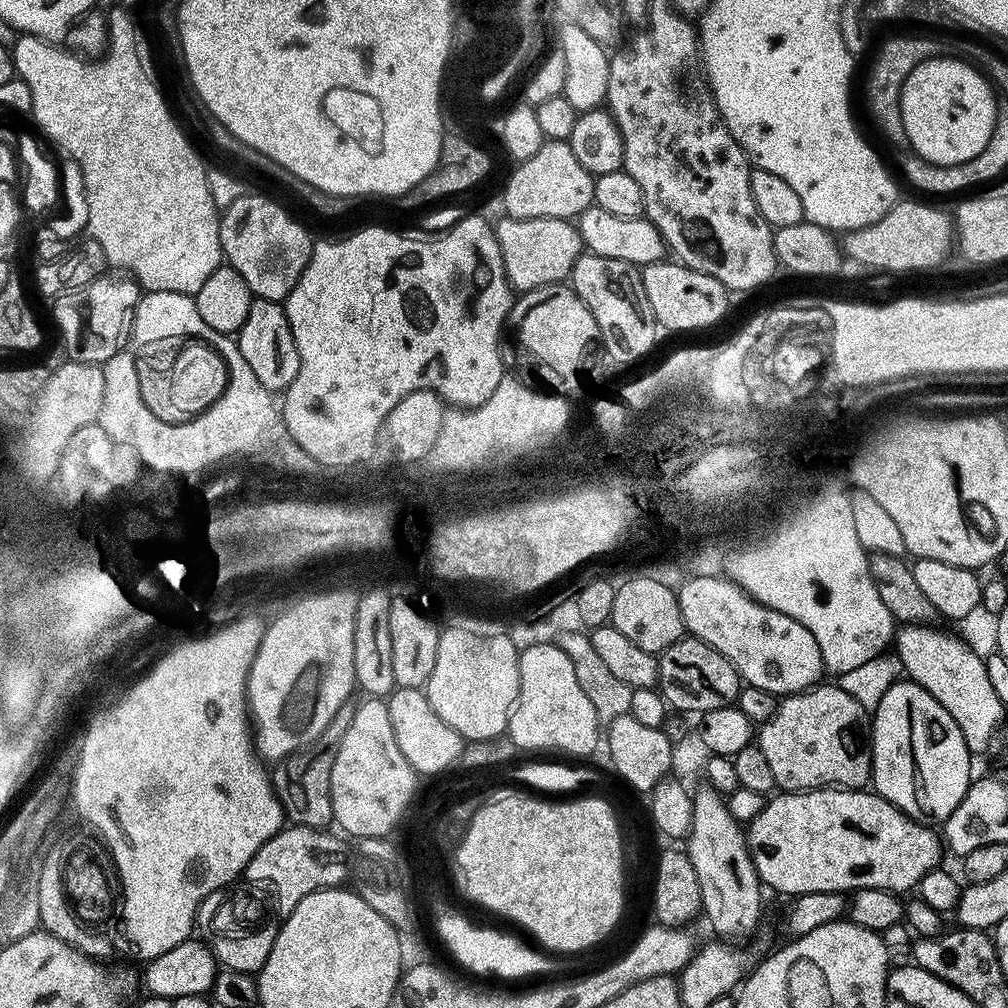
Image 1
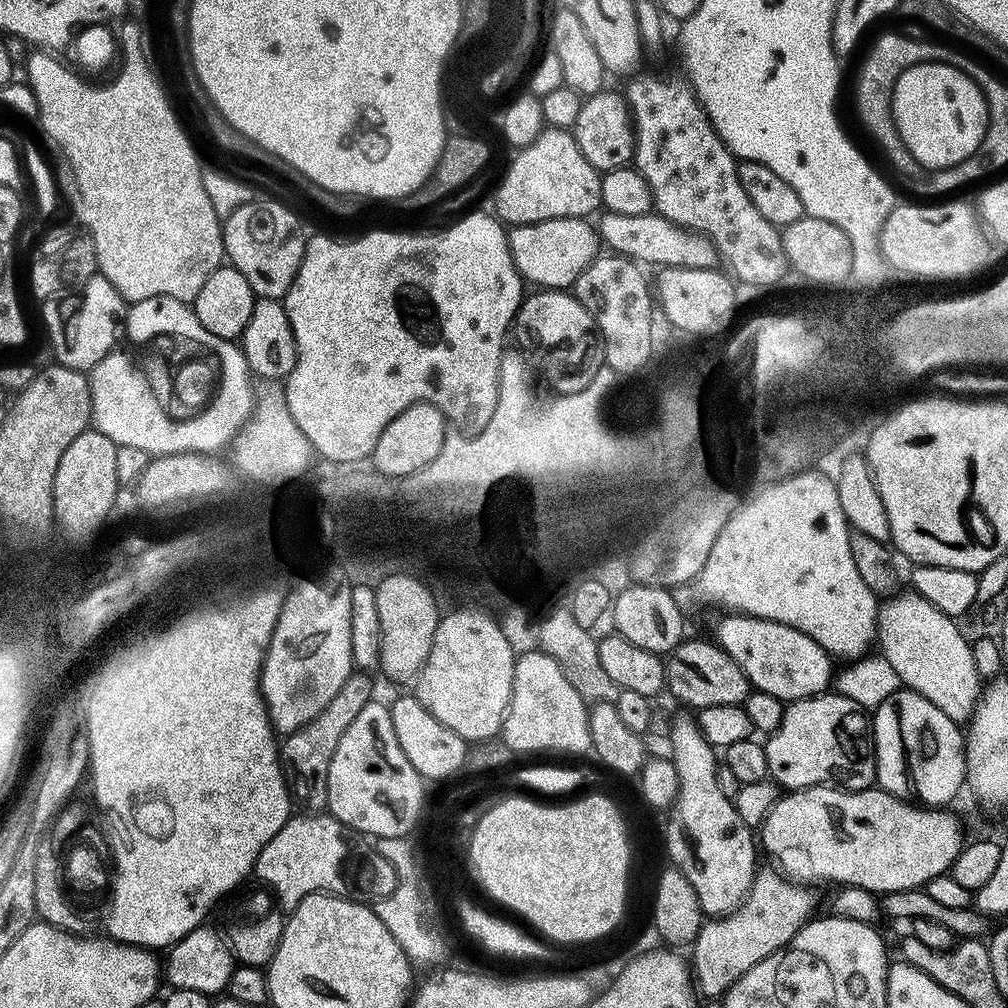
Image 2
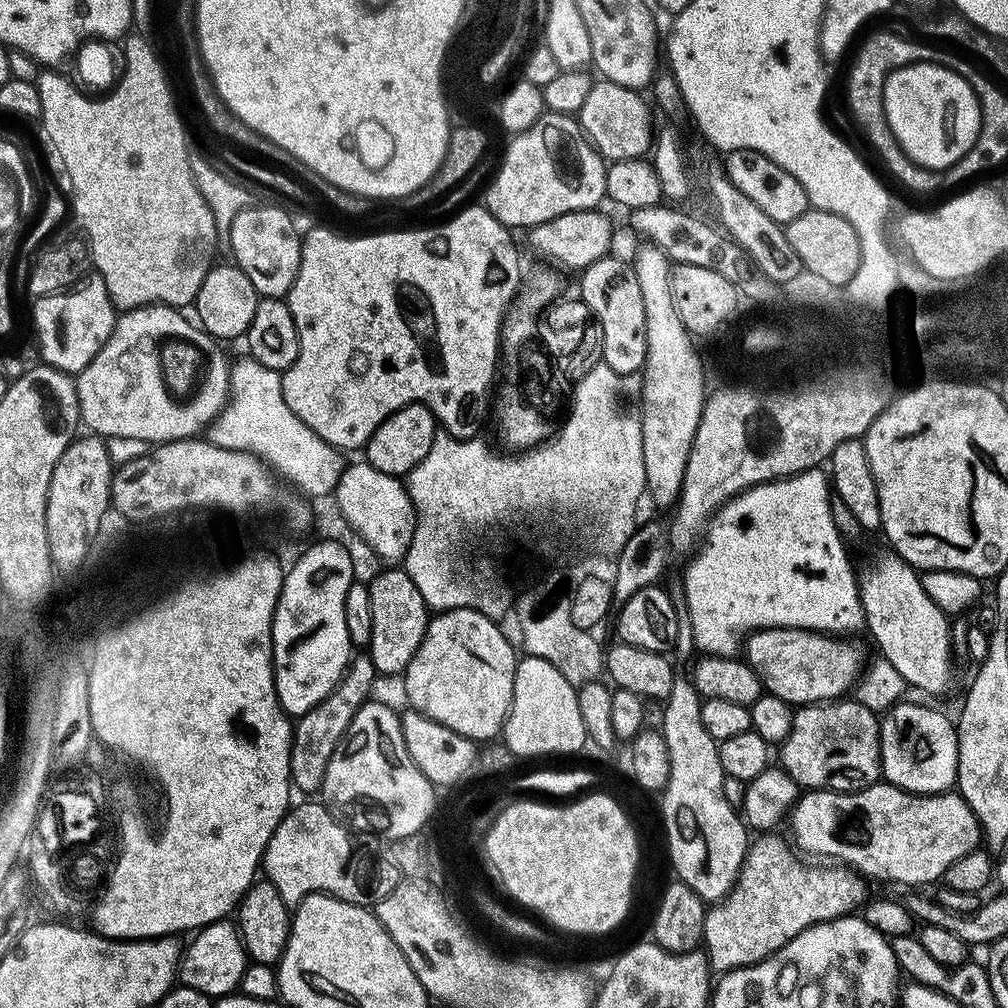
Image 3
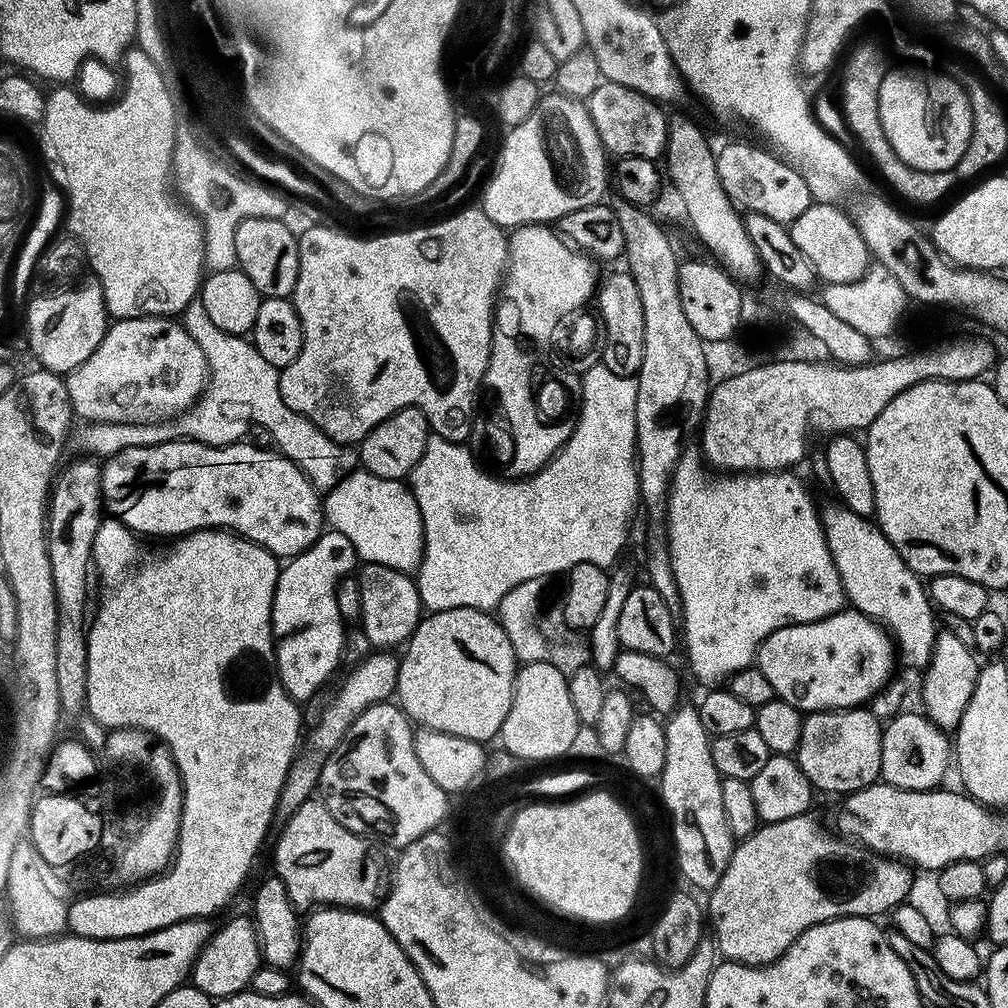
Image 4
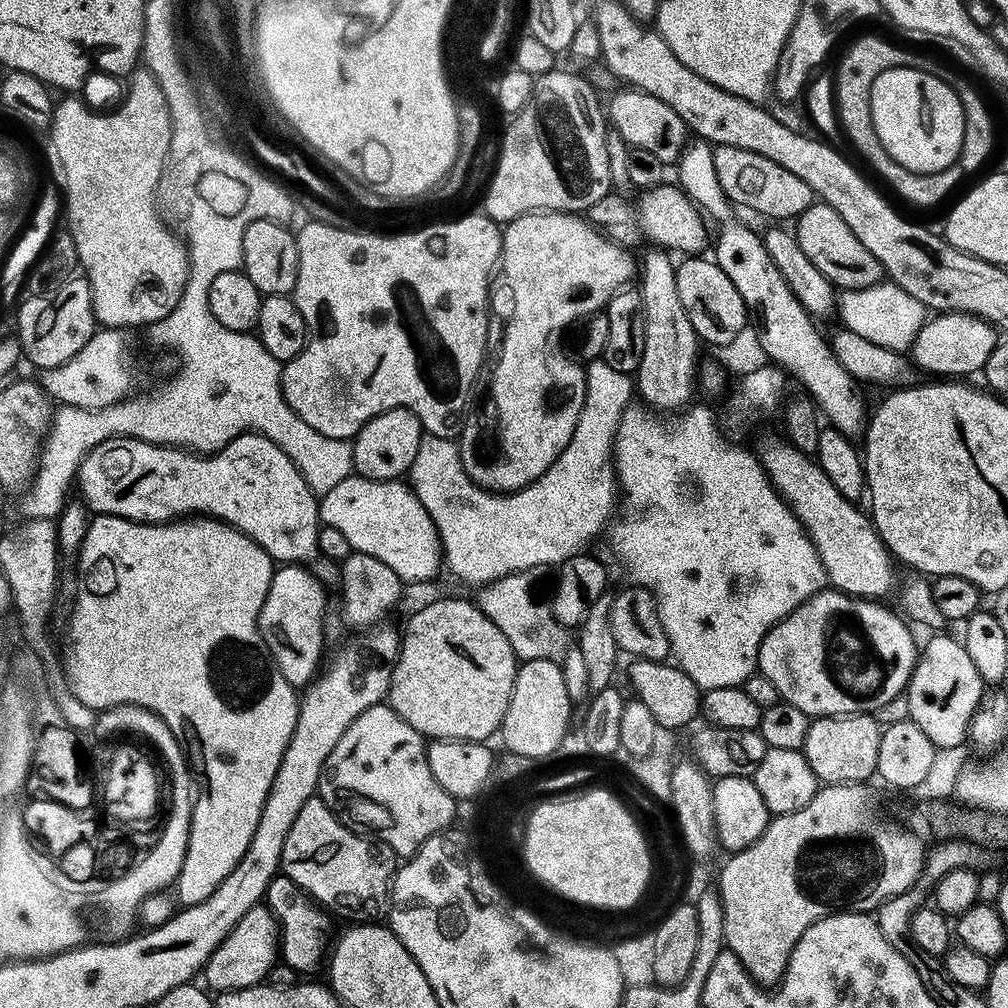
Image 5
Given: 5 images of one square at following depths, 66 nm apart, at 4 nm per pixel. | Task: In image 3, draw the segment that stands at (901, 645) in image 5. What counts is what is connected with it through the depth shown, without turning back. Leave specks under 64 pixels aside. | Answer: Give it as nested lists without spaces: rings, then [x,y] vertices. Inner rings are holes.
[[[761,628],[749,635],[746,640],[746,652],[748,648],[748,653],[746,653],[746,659],[749,666],[755,670],[756,673],[761,676],[764,681],[764,687],[767,691],[772,692],[778,698],[782,698],[786,703],[793,706],[803,706],[806,704],[819,704],[821,702],[831,702],[833,700],[839,700],[845,695],[844,692],[853,687],[857,680],[860,678],[862,673],[862,665],[865,663],[866,657],[864,658],[864,652],[856,644],[851,644],[851,639],[848,638],[837,638],[832,634],[825,634],[822,632],[808,632],[804,628]]]

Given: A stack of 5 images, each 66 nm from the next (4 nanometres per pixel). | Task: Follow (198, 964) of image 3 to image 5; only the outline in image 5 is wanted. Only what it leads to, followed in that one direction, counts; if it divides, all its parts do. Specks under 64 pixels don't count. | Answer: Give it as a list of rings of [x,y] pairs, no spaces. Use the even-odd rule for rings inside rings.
[[[261,902],[246,910],[246,914],[242,914],[242,922],[238,922],[238,926],[230,930],[230,934],[218,946],[218,950],[210,954],[210,958],[204,963],[202,980],[205,980],[203,983],[213,993],[237,992],[267,981],[268,971],[277,962],[278,921],[273,912],[268,909],[267,903]]]

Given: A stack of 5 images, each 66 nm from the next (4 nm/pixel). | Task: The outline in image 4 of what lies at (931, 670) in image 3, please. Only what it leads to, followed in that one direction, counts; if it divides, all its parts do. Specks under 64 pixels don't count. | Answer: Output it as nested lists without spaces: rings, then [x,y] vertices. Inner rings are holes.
[[[839,502],[823,505],[820,512],[820,525],[824,528],[824,537],[828,543],[830,554],[834,558],[834,566],[840,575],[847,603],[853,609],[866,614],[871,620],[883,626],[894,641],[901,665],[923,670],[928,666],[932,656],[932,647],[938,631],[938,616],[934,605],[926,591],[923,579],[898,554],[898,550],[888,541],[886,534],[869,517],[854,514]]]

